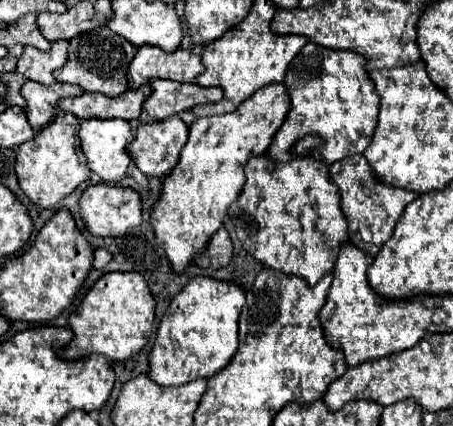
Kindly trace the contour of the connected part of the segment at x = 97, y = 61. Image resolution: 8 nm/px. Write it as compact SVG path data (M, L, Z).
M101 25L69 39L67 63L55 71L55 79L61 83L79 85L83 91L97 91L109 97L117 97L127 91L127 65L131 63L131 57L135 57L135 45Z

